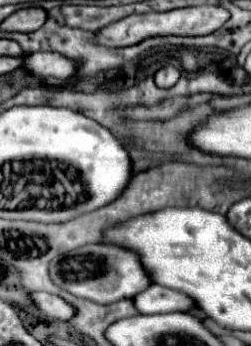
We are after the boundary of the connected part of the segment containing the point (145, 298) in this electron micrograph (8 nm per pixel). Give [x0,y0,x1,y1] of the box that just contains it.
[133,285,193,315]

